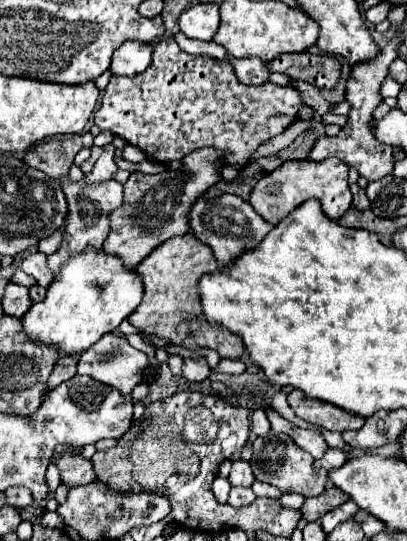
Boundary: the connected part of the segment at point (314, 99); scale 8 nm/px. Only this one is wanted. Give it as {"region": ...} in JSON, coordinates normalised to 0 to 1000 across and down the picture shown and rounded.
{"region":[[[720,146],[715,161],[725,161],[725,165],[735,168],[740,187],[744,187],[749,194],[759,194],[764,201],[784,205],[789,213],[813,205],[813,198],[818,198],[818,194],[808,194],[808,190],[803,190],[803,187],[799,187],[799,183],[784,176],[784,168],[779,168],[769,157],[759,157],[759,153],[749,153],[749,150],[725,150],[725,146]]]}

